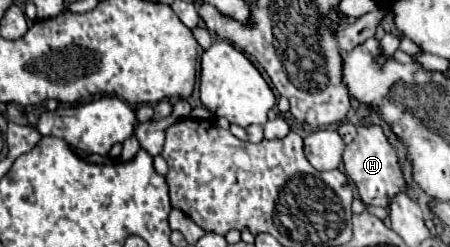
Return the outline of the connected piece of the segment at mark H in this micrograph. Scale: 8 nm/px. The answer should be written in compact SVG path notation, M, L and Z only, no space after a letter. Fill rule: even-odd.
M377 124L369 126L357 126L357 138L347 144L343 152L343 164L345 174L355 182L359 190L359 198L365 206L389 206L393 196L399 192L407 192L407 182L401 172L401 164L397 160L397 150L391 146L387 136L383 134L383 128Z

